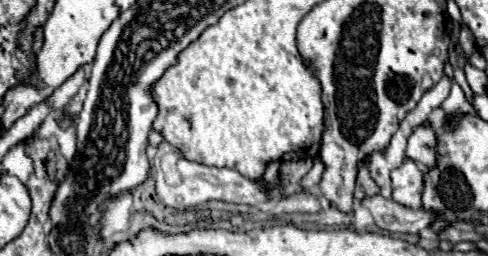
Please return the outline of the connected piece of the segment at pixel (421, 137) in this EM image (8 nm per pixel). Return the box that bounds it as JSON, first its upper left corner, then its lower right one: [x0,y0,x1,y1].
[406,121,436,171]

